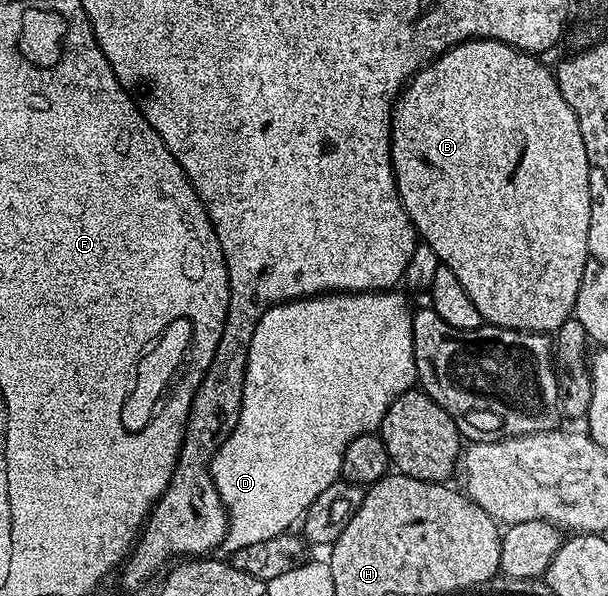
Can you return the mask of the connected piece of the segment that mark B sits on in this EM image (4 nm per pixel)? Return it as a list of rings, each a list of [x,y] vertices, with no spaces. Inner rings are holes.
[[[470,38],[466,42],[460,42],[457,46],[451,46],[436,61],[430,62],[416,71],[415,76],[408,82],[408,85],[401,90],[400,97],[396,99],[396,105],[392,112],[392,175],[396,178],[396,187],[400,193],[402,204],[412,221],[412,227],[416,229],[416,233],[422,239],[423,245],[425,242],[436,253],[437,259],[435,261],[439,265],[450,268],[450,272],[454,272],[454,276],[458,276],[462,288],[466,288],[466,296],[470,296],[470,300],[474,300],[474,308],[478,308],[478,312],[483,316],[485,323],[490,326],[501,326],[507,330],[526,330],[533,334],[552,336],[555,335],[566,319],[573,317],[576,309],[578,288],[582,284],[582,272],[586,268],[586,260],[588,259],[592,197],[590,196],[590,172],[588,171],[586,144],[582,140],[582,132],[578,128],[578,116],[574,116],[574,108],[570,108],[570,104],[566,104],[566,96],[562,96],[562,92],[558,88],[555,73],[551,69],[547,70],[540,61],[541,59],[537,55],[529,54],[527,50],[514,48],[505,42],[490,40],[489,38]]]

